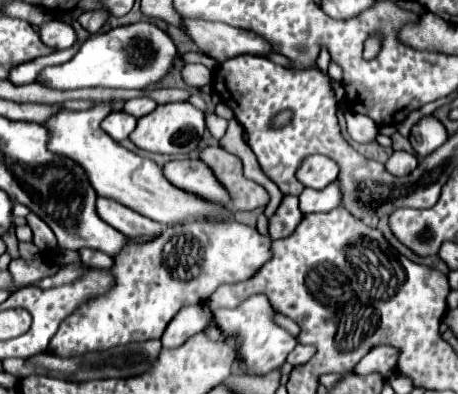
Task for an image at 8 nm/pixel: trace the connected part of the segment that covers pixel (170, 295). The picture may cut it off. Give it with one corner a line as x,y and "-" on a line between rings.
237,221
225,223
185,223
179,227
167,227
163,235
155,237
149,243
129,243
121,249
123,253
113,257
113,267
109,273
117,277
117,285
99,297
99,301
89,301
89,305
81,305
77,313
71,313
53,335
49,343
49,351
61,357
73,357
87,351
103,351
117,345
127,345
131,341
147,341
159,339
167,327
167,323
183,309
185,305
203,305
211,293
225,283
241,283
251,279
261,265
265,265
271,255
271,239
261,235
255,227
247,227

